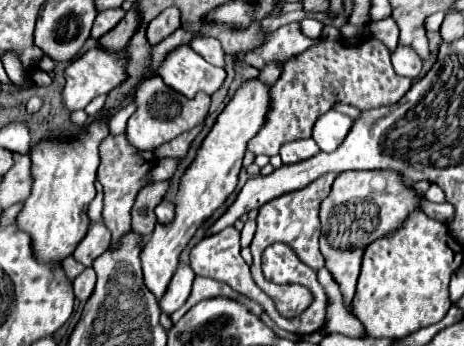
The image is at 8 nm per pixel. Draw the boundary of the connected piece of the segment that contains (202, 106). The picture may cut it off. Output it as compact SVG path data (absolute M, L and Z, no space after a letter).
M157 76L157 78L145 78L139 84L139 88L135 92L135 104L137 104L137 110L127 120L125 134L127 134L131 146L137 146L141 150L153 150L153 148L161 146L163 142L173 140L181 132L187 132L193 126L203 124L205 114L209 110L209 96L197 94L195 98L189 100L183 94L169 90L169 86L165 86L165 82Z

